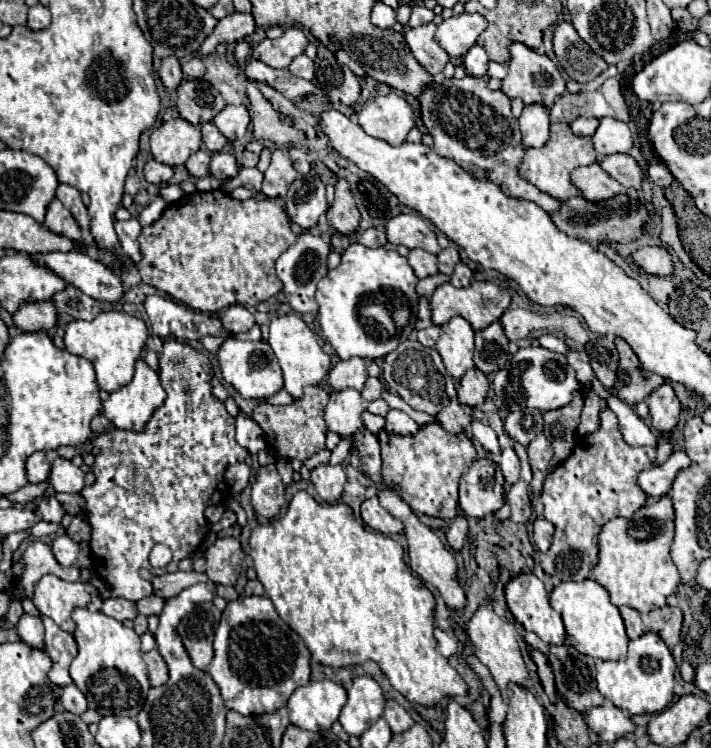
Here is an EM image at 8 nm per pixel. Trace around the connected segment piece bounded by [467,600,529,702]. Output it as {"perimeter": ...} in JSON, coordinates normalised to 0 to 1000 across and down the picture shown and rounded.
{"perimeter":[[[685,802],[668,821],[665,826],[660,829],[660,837],[657,837],[657,848],[660,848],[660,856],[662,856],[662,864],[665,864],[665,874],[674,880],[677,888],[682,888],[699,914],[699,920],[705,922],[705,930],[707,936],[713,939],[713,917],[716,914],[727,914],[733,920],[741,920],[741,893],[738,893],[738,885],[733,880],[733,872],[730,872],[730,856],[727,856],[727,842],[710,832],[707,826],[702,826],[696,818],[693,818],[693,807],[691,802]]]}

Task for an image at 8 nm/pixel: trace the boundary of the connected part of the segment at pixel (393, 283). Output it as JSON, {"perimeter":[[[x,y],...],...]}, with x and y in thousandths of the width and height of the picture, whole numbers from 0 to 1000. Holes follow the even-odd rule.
{"perimeter":[[[494,326],[482,342],[480,353],[460,364],[460,369],[446,380],[443,401],[449,406],[449,433],[457,455],[468,463],[477,481],[488,481],[496,476],[513,481],[541,479],[564,455],[575,455],[584,441],[584,422],[586,422],[586,390],[584,380],[589,372],[584,369],[581,358],[575,356],[572,345],[567,345],[556,334],[541,332],[513,332],[508,326]],[[547,388],[547,409],[525,406],[516,398],[527,390]],[[564,393],[564,401],[556,401]],[[553,404],[575,409],[575,428],[553,428]]]}

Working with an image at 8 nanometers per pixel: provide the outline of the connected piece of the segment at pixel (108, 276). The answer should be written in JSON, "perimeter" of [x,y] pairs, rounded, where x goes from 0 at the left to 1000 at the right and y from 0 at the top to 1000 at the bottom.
{"perimeter":[[[52,337],[41,345],[139,404],[165,404],[176,390],[170,369],[120,337]]]}

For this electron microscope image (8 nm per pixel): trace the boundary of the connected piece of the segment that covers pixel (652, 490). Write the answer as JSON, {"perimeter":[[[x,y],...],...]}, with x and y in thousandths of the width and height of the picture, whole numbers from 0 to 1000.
{"perimeter":[[[949,602],[935,620],[913,626],[913,628],[904,628],[899,634],[899,639],[896,639],[896,647],[910,663],[930,666],[932,660],[938,660],[944,655],[944,647],[947,647],[952,631],[958,626],[966,626],[969,620],[972,620],[969,610],[961,602]]]}

